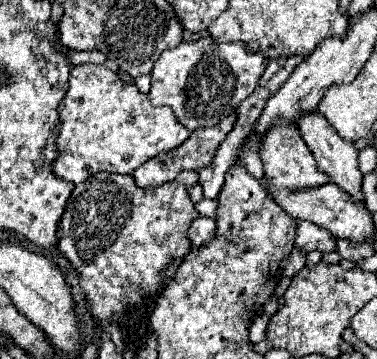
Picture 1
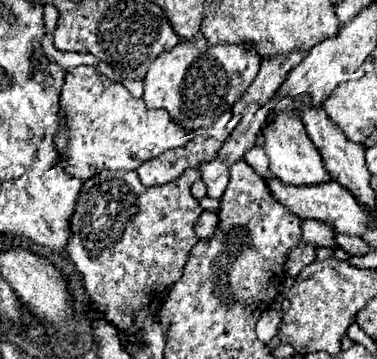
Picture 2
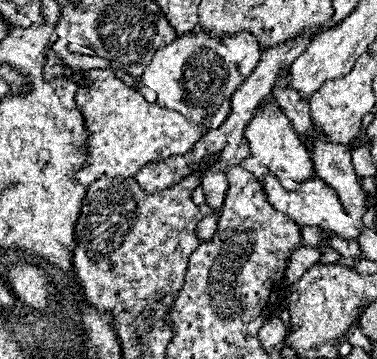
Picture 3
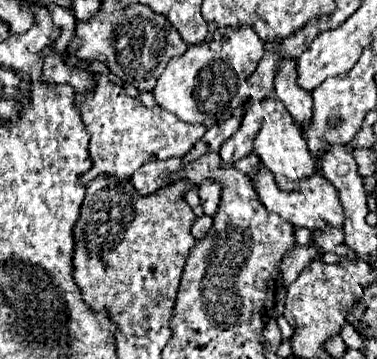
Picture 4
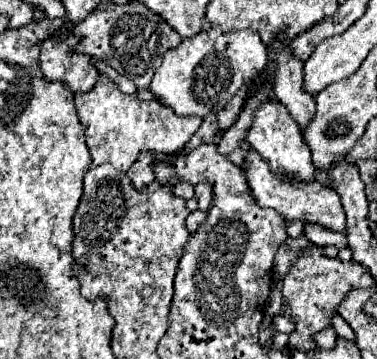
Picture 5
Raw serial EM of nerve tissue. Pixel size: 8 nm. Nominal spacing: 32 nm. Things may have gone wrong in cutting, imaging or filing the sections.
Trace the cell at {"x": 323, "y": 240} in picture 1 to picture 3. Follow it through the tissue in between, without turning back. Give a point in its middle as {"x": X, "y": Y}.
{"x": 313, "y": 237}

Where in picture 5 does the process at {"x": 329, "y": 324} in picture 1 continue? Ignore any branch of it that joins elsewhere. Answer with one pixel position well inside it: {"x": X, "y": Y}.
{"x": 313, "y": 289}

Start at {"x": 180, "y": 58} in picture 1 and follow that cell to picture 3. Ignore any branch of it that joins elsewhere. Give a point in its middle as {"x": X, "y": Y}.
{"x": 191, "y": 77}

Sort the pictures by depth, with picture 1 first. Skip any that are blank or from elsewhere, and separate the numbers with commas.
1, 2, 3, 4, 5

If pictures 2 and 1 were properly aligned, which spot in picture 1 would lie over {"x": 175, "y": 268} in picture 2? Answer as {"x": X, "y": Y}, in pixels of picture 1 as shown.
{"x": 169, "y": 270}

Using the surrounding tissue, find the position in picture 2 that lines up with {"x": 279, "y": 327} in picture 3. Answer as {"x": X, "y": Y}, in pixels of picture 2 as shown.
{"x": 277, "y": 321}

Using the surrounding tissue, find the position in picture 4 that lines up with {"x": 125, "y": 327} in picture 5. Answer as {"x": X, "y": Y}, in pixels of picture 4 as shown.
{"x": 129, "y": 333}

